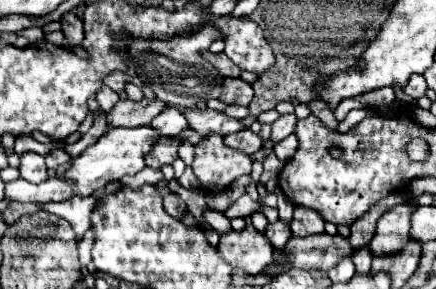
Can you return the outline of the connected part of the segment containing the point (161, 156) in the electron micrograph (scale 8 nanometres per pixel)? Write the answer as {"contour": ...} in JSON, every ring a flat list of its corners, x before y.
{"contour":[[161,136,161,144,157,144,157,148,153,148,153,152,149,152,147,156,147,166,151,168,161,168,163,164,173,164,177,160,177,150,183,144,183,140,169,138,169,136]]}

